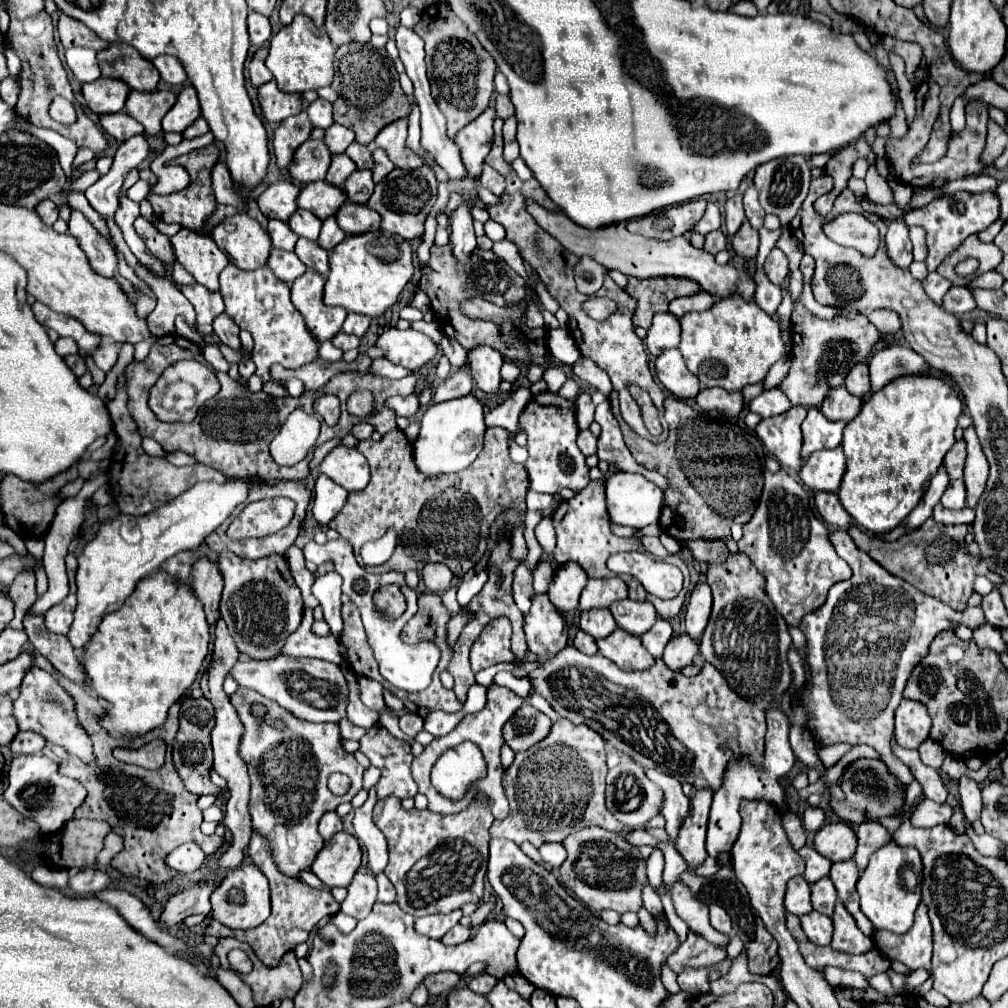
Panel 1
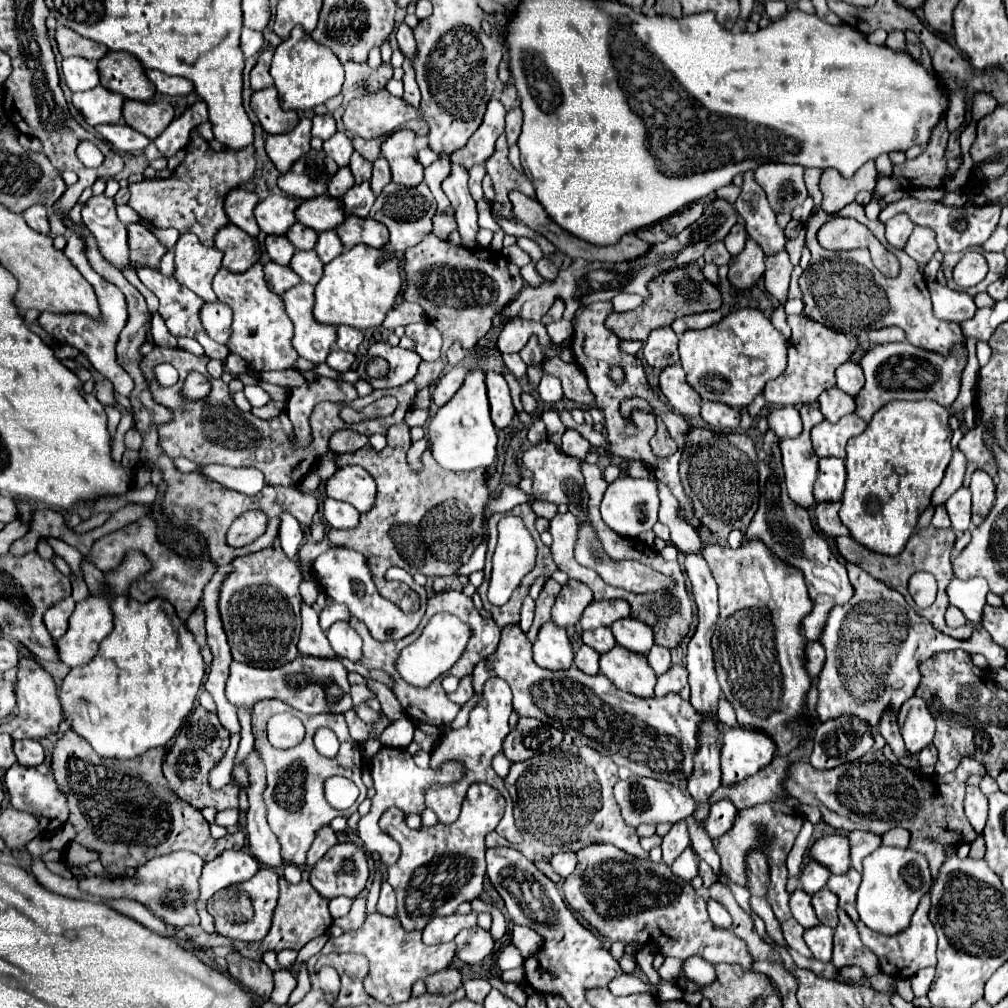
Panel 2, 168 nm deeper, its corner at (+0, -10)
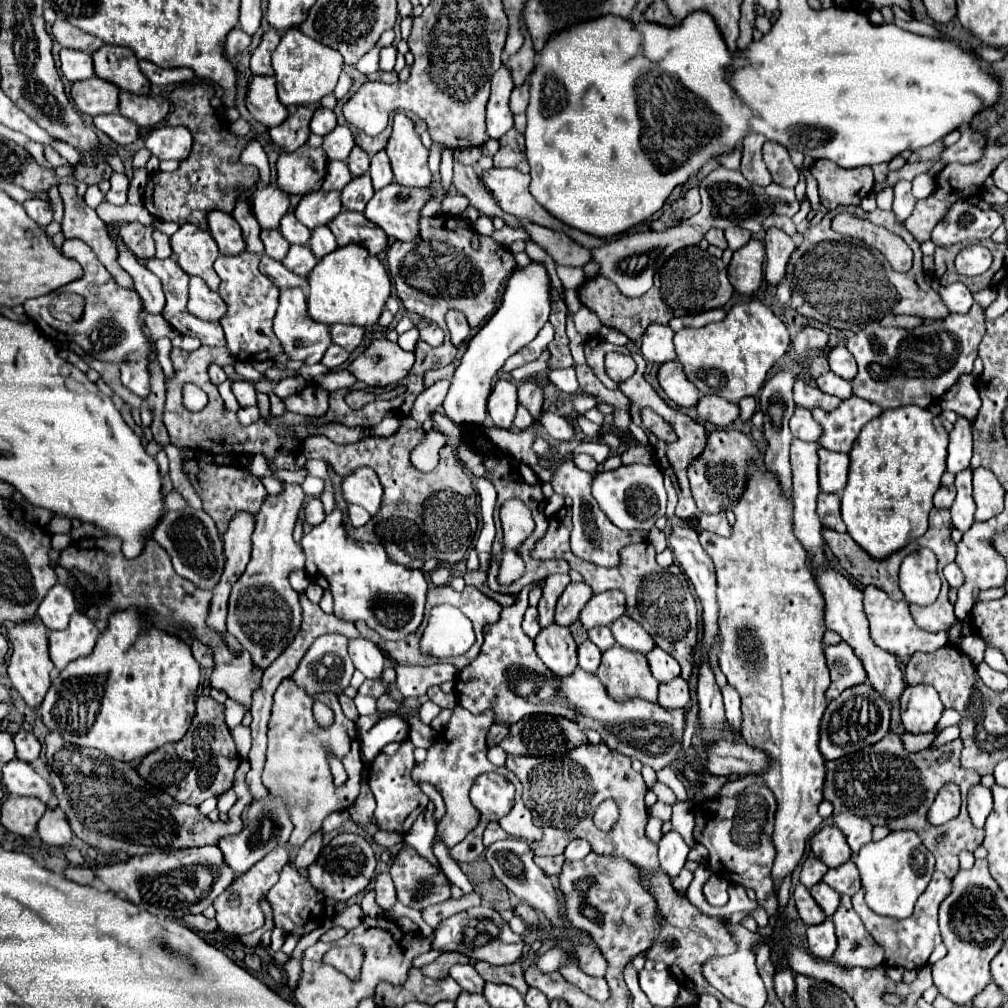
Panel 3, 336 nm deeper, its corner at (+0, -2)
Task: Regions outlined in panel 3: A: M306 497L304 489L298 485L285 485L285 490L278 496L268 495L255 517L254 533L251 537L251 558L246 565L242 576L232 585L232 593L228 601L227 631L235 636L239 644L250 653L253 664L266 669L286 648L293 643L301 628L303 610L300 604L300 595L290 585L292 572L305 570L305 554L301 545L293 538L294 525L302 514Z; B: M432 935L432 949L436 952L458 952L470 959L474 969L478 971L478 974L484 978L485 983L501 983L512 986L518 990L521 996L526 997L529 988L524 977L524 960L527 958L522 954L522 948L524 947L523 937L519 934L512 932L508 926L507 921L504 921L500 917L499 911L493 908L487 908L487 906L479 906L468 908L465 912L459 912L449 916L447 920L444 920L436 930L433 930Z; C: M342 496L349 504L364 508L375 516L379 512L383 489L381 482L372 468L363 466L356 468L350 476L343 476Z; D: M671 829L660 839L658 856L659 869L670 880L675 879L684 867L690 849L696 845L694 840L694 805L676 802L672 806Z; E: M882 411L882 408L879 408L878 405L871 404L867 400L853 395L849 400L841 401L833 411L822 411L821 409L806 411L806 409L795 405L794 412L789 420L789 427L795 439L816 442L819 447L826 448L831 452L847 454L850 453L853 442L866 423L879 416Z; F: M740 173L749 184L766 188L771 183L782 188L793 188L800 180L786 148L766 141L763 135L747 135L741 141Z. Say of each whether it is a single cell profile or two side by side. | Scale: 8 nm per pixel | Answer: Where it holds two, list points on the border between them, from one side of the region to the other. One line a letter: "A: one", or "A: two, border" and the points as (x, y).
A: one
B: two, border (522, 955), (510, 963), (503, 963), (501, 965), (493, 965), (484, 960), (472, 962)
C: one
D: two, border (671, 829), (682, 838), (690, 848)
E: two, border (811, 411), (813, 419), (821, 428), (818, 442)
F: two, border (767, 141), (762, 146), (760, 152), (773, 182)

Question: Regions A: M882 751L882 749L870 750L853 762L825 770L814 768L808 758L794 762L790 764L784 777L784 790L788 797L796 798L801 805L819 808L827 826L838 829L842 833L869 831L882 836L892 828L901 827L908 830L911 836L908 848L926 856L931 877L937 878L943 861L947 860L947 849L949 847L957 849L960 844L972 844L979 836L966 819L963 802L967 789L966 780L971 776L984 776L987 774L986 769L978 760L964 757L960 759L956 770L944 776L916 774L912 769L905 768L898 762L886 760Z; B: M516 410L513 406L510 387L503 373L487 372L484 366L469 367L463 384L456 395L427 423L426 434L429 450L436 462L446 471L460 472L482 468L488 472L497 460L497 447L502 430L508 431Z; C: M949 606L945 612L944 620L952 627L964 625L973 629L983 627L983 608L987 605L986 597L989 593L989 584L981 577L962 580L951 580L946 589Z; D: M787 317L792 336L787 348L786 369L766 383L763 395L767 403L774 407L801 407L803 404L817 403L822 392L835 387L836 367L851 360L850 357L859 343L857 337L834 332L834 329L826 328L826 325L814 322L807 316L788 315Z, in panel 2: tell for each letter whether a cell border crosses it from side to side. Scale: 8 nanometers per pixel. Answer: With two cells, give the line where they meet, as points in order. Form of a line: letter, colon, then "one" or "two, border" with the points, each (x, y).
A: one
B: two, border (487, 372), (484, 375), (484, 381), (489, 403), (490, 419), (498, 433)
C: two, border (949, 605), (951, 603), (961, 611), (967, 624)
D: one

